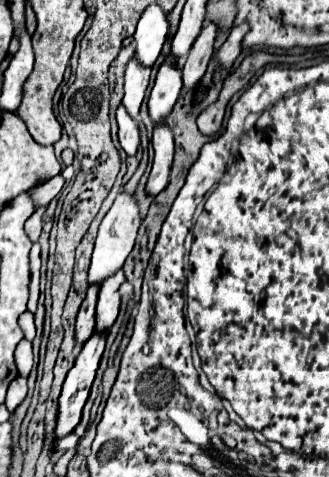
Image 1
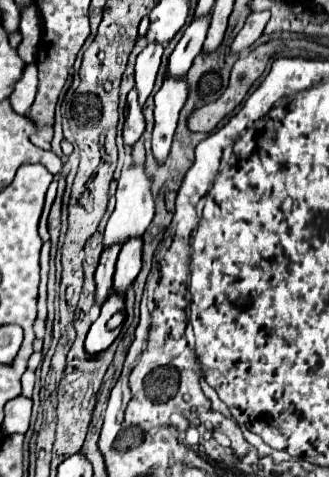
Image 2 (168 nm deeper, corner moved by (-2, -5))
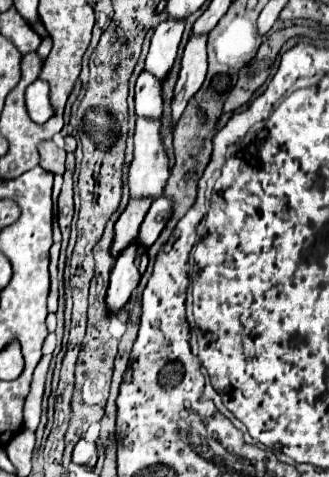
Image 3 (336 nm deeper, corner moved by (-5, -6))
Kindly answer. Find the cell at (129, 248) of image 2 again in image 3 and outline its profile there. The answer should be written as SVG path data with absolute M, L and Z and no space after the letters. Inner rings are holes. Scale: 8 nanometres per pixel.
M165 196L159 198L157 202L153 202L153 206L149 208L149 212L147 212L147 216L139 228L139 234L137 234L137 242L141 244L141 248L149 250L149 246L161 234L169 216L171 216L171 206L169 206L169 200Z

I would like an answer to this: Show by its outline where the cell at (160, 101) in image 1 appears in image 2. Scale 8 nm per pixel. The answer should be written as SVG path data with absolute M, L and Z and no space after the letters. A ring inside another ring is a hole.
M202 15L192 19L192 23L186 27L182 39L178 41L174 53L170 55L170 63L168 63L168 73L172 73L172 77L182 77L188 73L194 57L200 53L202 43L206 39L210 27L210 15Z

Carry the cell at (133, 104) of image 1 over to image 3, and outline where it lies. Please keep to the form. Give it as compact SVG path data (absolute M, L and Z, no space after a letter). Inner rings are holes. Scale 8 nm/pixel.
M165 20L155 28L155 34L151 38L151 48L145 60L145 72L153 74L159 80L165 78L177 56L183 28L185 28L183 22L173 22L173 20Z

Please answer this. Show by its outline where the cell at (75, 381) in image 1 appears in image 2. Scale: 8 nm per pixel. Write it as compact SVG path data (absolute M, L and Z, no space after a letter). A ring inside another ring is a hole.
M110 293L110 297L102 303L100 317L92 323L88 337L86 337L86 351L90 355L96 355L112 345L112 341L120 335L122 321L126 317L124 311L124 295L118 297L118 293Z

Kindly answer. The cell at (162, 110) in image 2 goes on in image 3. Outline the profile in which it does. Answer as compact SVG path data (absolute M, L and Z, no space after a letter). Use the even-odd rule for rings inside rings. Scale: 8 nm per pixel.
M193 36L189 38L183 58L181 58L181 70L175 82L173 98L171 98L171 124L179 120L183 114L189 98L195 96L195 92L201 88L205 74L207 74L207 52L205 52L207 36Z

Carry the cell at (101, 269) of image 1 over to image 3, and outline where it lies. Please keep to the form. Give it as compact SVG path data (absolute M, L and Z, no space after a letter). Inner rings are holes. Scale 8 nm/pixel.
M137 120L133 162L129 166L129 198L157 200L169 178L169 162L159 138L159 120Z

